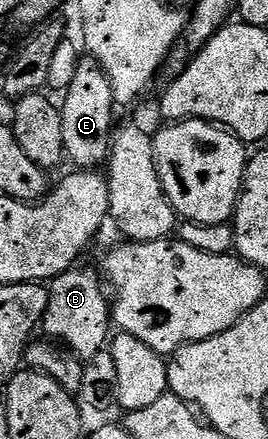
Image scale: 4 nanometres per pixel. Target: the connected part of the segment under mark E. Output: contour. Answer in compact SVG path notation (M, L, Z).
M90 57L81 58L78 65L78 71L74 73L74 81L70 81L68 90L63 92L62 106L60 107L60 116L62 117L62 141L64 142L64 153L67 162L76 169L100 169L108 162L108 152L112 150L112 132L114 122L112 123L112 110L114 104L112 101L112 90L110 81L106 73Z

